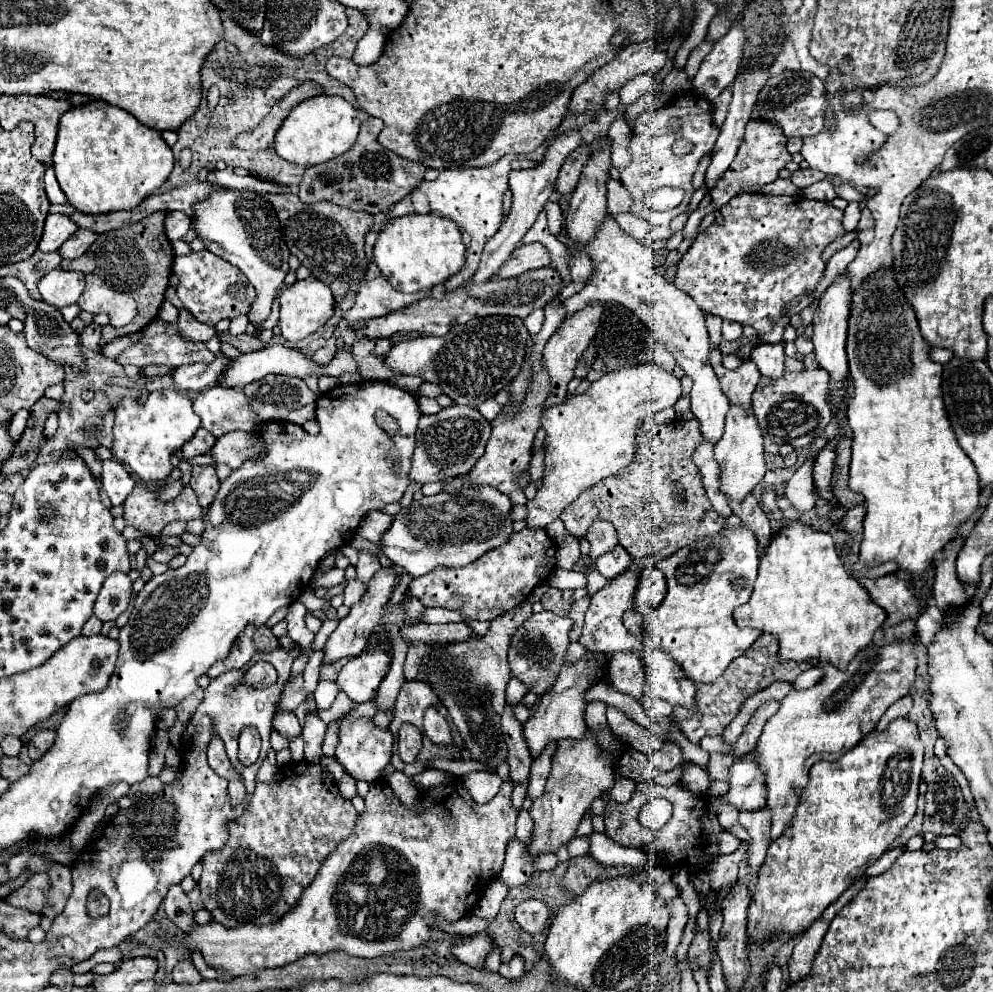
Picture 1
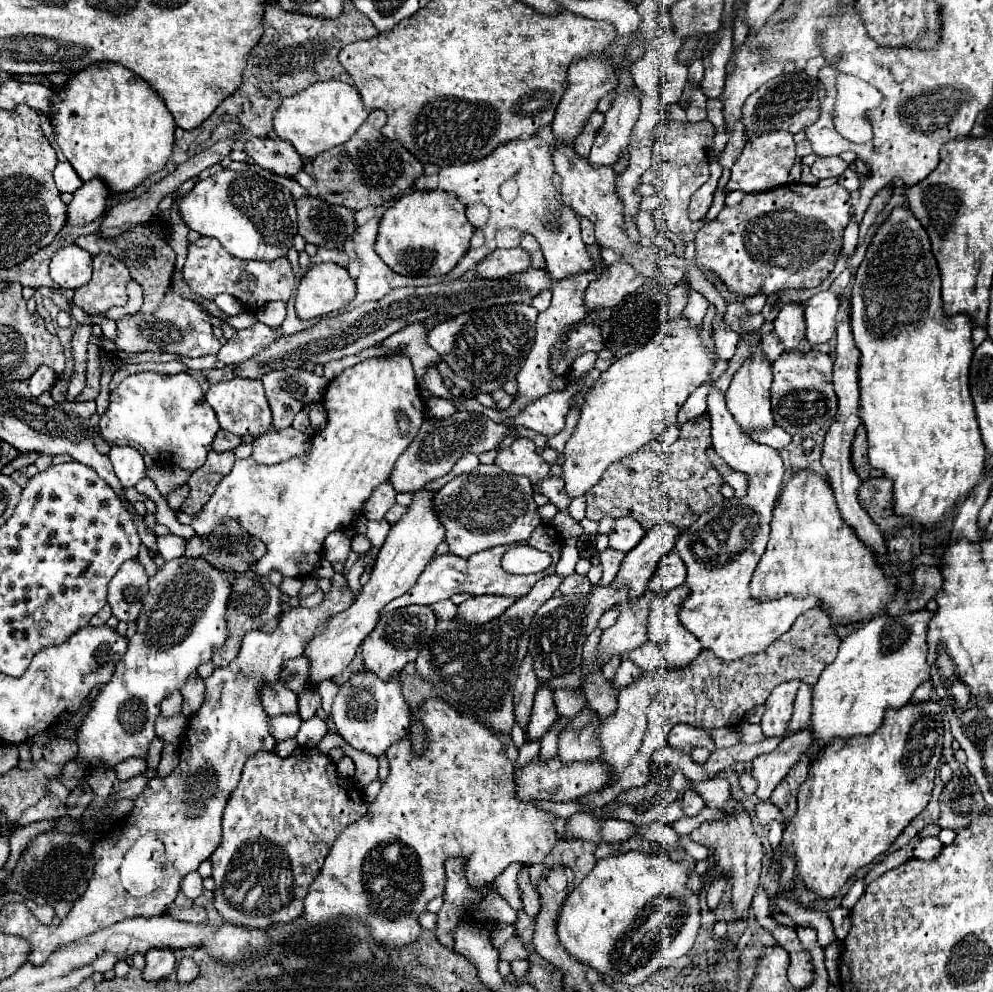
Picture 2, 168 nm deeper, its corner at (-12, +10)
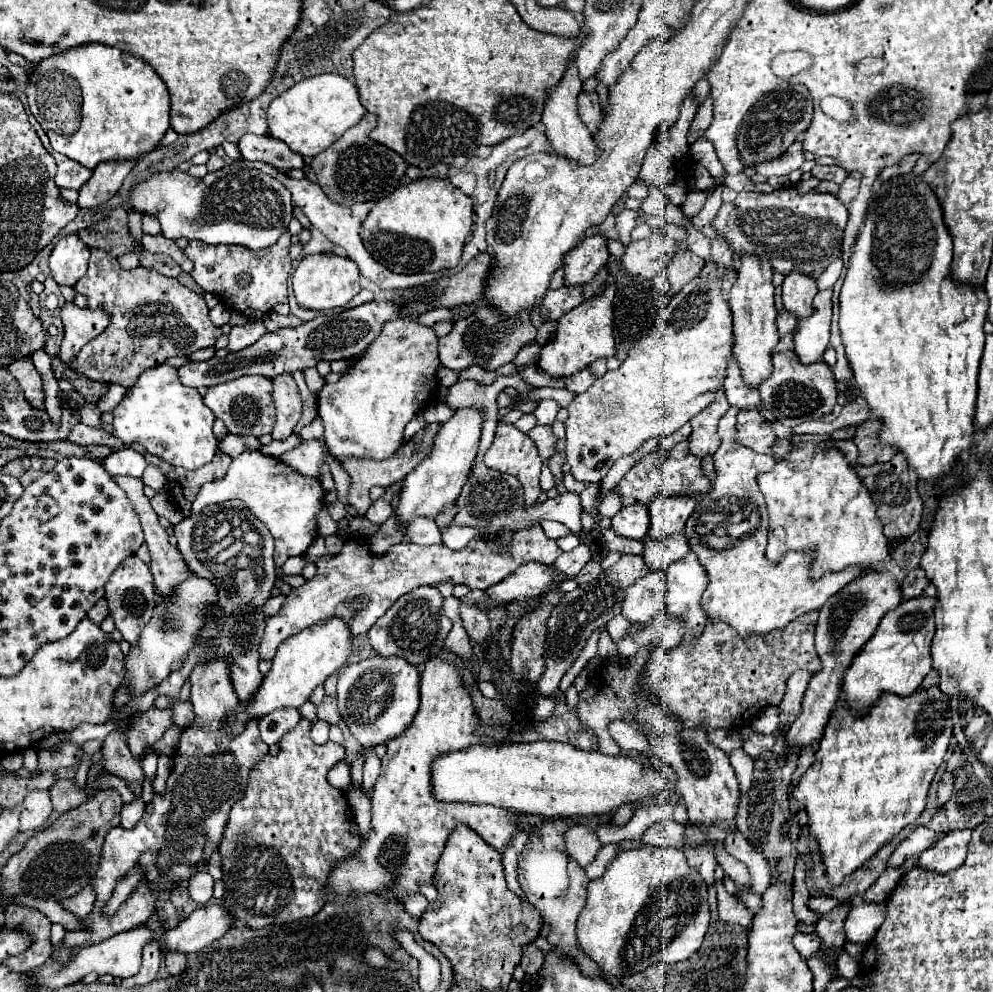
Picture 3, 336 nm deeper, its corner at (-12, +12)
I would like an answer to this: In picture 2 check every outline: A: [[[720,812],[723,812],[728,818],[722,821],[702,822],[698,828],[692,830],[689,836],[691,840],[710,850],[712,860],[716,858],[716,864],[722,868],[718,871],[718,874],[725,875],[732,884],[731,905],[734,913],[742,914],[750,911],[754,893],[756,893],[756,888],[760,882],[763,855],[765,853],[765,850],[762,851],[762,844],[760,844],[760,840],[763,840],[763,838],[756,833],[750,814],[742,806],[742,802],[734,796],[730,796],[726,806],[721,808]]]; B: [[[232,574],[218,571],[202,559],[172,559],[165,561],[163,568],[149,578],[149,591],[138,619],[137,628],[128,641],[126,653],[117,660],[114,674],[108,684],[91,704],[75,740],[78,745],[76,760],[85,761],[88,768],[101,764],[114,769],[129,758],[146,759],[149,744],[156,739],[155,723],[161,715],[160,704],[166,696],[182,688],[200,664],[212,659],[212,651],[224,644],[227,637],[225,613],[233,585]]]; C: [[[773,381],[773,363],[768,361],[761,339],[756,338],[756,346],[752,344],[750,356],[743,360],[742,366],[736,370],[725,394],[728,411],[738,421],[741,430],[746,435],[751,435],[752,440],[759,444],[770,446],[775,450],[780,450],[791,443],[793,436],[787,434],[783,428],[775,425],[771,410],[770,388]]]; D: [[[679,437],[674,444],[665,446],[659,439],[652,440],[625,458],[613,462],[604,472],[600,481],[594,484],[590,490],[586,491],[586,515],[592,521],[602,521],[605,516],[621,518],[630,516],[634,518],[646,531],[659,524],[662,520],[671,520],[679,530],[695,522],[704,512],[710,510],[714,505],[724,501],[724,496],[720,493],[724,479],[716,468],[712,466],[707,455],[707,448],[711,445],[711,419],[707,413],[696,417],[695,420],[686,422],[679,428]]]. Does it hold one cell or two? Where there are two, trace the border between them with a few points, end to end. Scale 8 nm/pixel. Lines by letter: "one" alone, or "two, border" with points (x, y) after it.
A: one
B: one
C: two, border (774, 425), (754, 428), (750, 432), (751, 434)
D: one

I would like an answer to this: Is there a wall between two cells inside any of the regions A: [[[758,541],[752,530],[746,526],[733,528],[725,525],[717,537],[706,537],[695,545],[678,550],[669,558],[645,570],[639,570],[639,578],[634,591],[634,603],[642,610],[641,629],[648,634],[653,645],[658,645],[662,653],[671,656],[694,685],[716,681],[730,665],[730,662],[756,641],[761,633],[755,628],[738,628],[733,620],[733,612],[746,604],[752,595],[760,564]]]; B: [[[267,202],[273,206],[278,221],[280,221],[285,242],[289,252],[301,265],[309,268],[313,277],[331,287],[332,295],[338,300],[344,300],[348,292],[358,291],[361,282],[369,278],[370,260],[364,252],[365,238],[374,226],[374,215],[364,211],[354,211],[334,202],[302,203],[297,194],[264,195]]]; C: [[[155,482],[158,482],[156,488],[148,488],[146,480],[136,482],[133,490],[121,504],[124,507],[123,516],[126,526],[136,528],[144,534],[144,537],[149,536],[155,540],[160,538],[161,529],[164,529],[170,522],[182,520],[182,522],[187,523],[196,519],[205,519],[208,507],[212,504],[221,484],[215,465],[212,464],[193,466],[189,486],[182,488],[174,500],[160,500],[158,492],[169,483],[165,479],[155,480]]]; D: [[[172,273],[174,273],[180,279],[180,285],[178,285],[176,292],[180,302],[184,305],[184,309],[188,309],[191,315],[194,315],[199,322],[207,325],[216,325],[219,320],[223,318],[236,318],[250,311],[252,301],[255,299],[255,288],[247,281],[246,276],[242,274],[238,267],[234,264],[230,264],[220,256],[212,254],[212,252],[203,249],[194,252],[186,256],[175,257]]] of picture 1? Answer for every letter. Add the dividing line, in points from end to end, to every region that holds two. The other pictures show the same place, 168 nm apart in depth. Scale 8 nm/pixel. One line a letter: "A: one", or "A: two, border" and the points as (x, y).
A: two, border (657, 565), (665, 578), (666, 593), (661, 602), (655, 607), (642, 612)
B: one
C: two, border (190, 485), (196, 494), (197, 500), (207, 509)
D: one

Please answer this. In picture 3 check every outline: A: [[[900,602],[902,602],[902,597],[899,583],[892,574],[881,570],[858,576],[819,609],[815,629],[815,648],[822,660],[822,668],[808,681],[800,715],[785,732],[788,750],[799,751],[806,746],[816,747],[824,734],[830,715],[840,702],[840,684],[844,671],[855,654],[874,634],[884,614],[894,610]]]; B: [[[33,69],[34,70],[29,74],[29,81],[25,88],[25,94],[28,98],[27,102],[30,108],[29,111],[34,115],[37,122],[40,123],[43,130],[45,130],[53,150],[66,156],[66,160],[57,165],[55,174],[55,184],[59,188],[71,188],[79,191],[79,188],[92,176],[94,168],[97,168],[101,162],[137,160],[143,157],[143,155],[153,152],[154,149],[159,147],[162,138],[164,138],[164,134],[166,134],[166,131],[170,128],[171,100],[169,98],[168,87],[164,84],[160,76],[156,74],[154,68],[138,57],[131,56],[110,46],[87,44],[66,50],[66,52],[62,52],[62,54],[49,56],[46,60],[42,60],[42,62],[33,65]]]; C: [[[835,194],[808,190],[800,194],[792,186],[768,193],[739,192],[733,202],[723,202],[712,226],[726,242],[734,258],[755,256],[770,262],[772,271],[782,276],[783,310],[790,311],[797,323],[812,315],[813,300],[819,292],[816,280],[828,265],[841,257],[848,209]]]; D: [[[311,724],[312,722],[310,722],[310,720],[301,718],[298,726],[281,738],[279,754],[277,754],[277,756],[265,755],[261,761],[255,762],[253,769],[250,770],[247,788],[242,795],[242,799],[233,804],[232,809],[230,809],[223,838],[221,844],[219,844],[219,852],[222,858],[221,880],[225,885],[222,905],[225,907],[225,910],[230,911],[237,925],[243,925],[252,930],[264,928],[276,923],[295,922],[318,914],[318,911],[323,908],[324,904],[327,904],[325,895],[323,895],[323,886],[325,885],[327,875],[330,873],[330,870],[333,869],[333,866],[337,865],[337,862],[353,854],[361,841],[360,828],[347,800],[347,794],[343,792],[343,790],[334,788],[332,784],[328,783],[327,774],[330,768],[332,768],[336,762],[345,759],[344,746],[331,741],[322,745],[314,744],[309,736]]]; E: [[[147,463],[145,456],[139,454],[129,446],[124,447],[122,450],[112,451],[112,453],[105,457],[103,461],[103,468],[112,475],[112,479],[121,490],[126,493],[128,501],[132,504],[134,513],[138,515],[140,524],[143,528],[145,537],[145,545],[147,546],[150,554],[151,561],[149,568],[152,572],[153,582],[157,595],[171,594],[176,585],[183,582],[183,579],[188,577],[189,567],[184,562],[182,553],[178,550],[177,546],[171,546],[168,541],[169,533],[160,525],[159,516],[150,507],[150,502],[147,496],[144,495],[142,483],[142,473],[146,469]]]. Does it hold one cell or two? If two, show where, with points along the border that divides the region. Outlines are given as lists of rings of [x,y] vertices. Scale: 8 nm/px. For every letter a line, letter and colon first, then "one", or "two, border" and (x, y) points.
A: one
B: two, border (66, 159), (73, 159), (92, 170)
C: two, border (786, 276), (790, 272), (800, 272), (815, 281)
D: one
E: two, border (112, 475), (132, 475), (140, 478)

